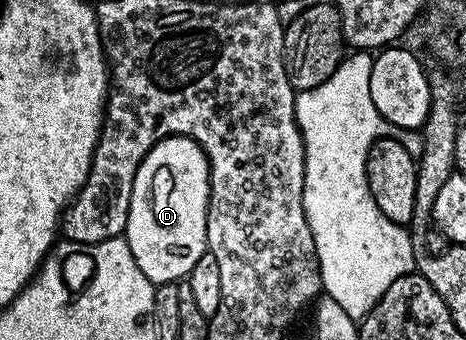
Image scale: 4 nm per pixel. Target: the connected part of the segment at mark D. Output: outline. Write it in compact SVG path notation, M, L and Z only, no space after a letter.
M170 135L144 157L132 185L124 238L132 249L132 257L136 257L136 265L140 265L140 273L144 273L150 283L157 285L185 280L192 265L196 265L196 261L200 261L200 257L207 254L206 222L211 198L210 162L195 139L188 135Z

